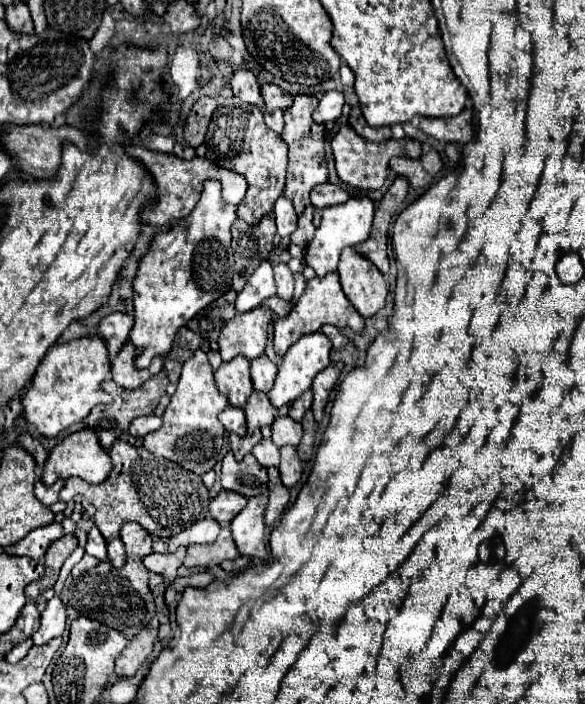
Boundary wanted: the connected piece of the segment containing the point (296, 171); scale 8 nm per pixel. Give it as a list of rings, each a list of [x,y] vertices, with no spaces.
[[[297,94],[295,102],[291,108],[283,110],[285,112],[285,126],[281,132],[281,140],[289,146],[289,170],[287,170],[287,186],[283,196],[289,198],[295,204],[297,214],[303,214],[309,202],[309,192],[313,186],[327,182],[327,162],[325,162],[325,138],[327,138],[327,128],[325,124],[317,124],[313,120],[313,110],[317,108],[317,98],[311,94]]]

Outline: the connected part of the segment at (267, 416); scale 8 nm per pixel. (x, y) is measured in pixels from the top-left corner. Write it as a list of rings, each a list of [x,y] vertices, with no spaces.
[[[257,390],[249,396],[243,410],[245,410],[245,416],[247,416],[249,434],[255,432],[257,428],[265,426],[265,424],[271,424],[279,416],[279,410],[269,402],[267,394],[261,394]]]

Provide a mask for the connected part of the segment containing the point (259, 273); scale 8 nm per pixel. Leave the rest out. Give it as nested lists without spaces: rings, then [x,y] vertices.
[[[267,260],[259,264],[259,268],[247,280],[245,288],[239,292],[235,300],[235,308],[237,312],[249,312],[271,296],[275,296],[275,280],[273,280],[273,266]]]

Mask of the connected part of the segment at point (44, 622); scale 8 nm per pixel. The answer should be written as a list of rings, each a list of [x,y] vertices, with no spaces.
[[[53,596],[53,598],[47,602],[45,610],[41,612],[41,626],[39,626],[39,630],[33,634],[33,642],[35,642],[35,644],[45,644],[45,642],[49,642],[51,638],[61,636],[63,630],[65,630],[65,620],[67,620],[67,616],[65,616],[65,606],[63,606],[63,602],[61,602],[57,596]]]

